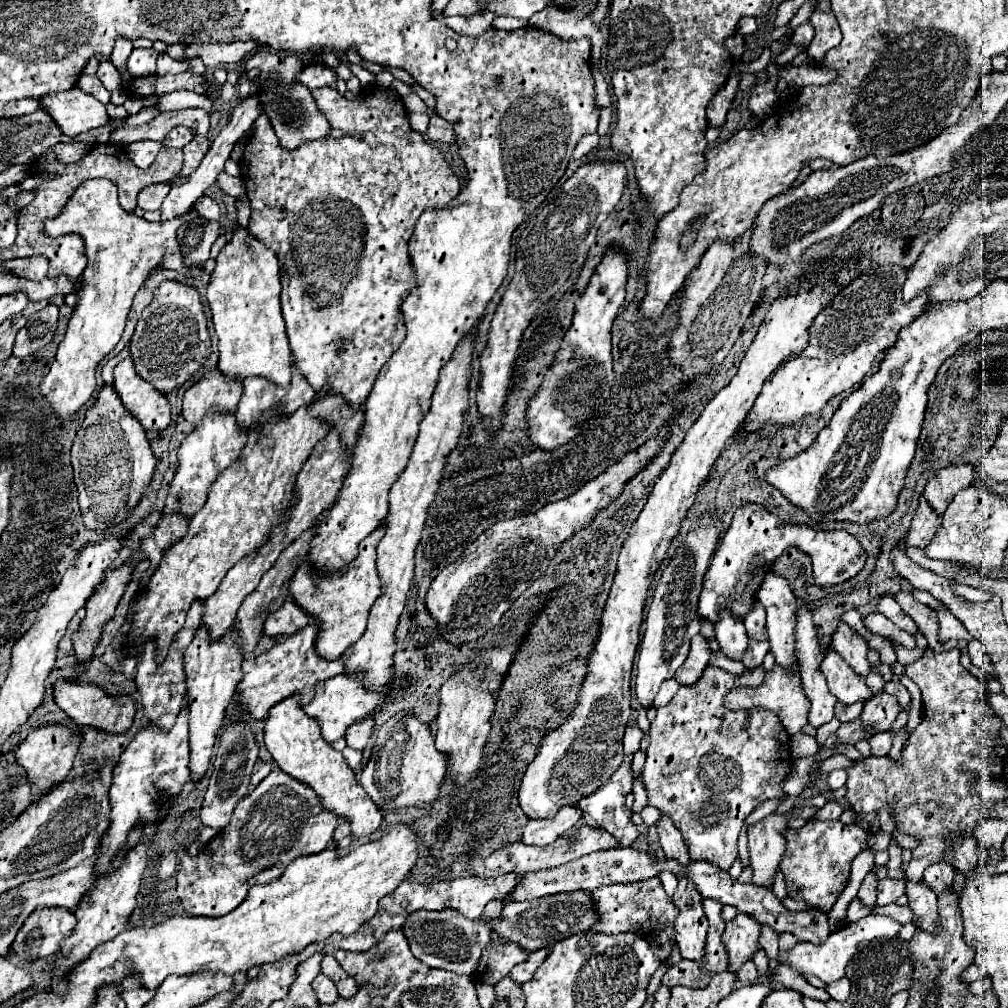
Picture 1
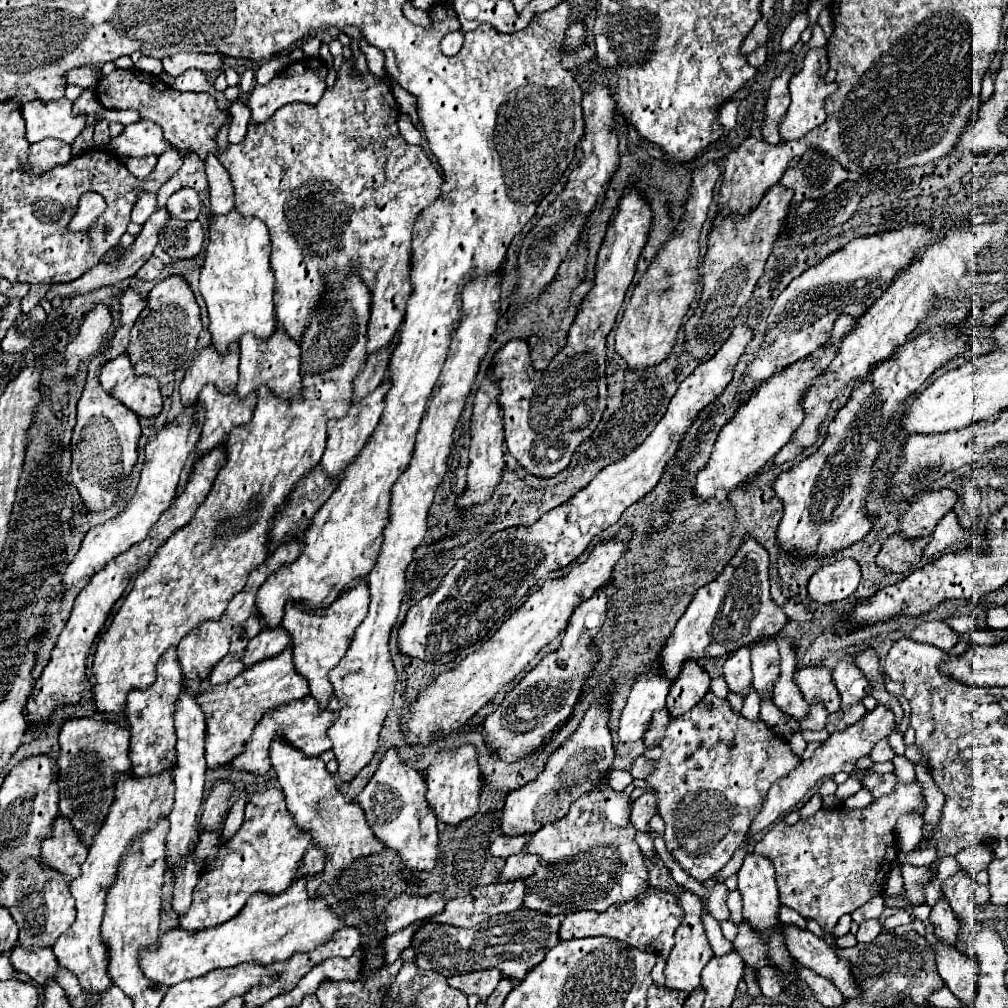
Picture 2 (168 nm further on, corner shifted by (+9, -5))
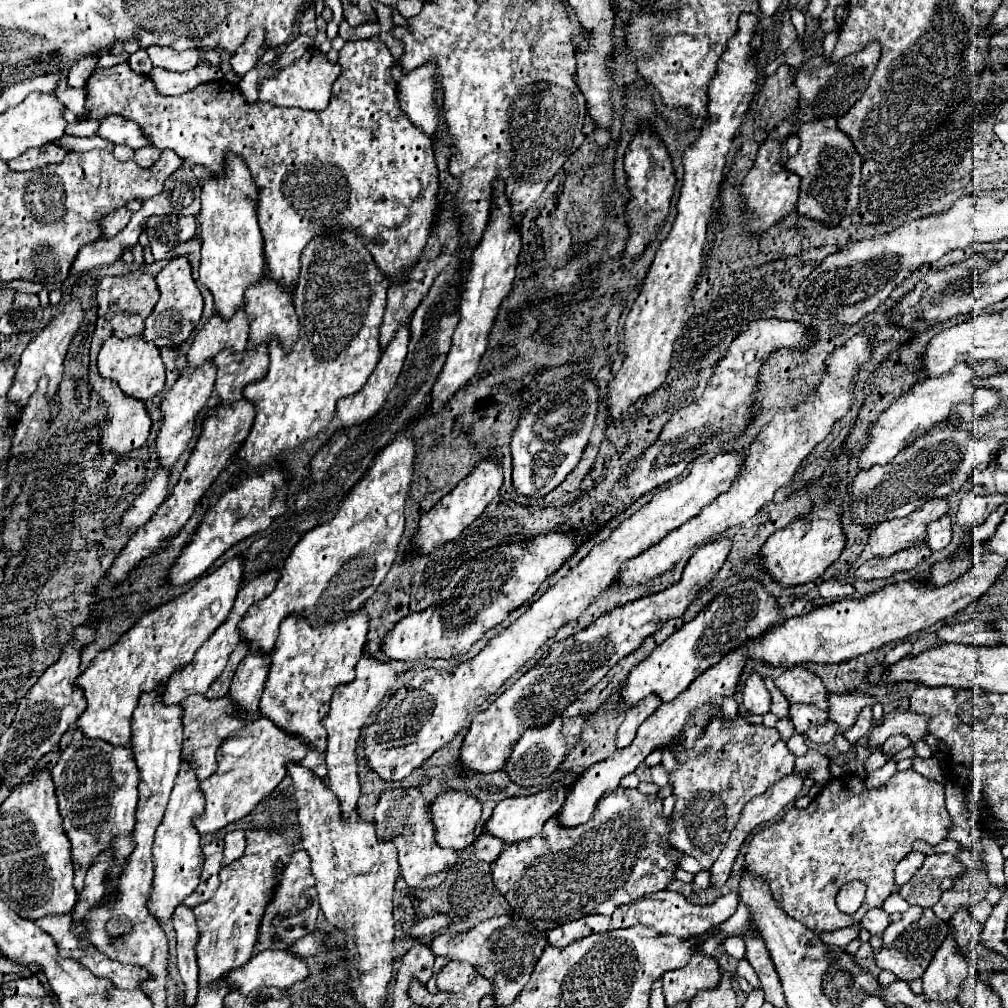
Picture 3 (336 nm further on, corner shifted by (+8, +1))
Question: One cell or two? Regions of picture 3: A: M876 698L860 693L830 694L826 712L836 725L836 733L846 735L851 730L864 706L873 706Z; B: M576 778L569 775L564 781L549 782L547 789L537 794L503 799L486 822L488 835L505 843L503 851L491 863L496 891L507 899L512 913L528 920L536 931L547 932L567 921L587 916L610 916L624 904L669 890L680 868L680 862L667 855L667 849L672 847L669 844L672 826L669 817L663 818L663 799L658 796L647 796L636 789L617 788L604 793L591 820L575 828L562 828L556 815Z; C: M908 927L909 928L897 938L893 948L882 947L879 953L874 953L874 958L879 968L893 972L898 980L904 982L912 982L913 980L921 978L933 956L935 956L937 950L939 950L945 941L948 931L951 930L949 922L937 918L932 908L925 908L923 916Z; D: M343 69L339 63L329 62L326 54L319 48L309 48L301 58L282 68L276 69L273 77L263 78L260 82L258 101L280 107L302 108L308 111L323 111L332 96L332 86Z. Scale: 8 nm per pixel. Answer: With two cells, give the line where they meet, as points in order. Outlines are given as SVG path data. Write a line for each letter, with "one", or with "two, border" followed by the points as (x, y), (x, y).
A: one
B: two, border (555, 817), (552, 816), (535, 835), (505, 845)
C: one
D: one

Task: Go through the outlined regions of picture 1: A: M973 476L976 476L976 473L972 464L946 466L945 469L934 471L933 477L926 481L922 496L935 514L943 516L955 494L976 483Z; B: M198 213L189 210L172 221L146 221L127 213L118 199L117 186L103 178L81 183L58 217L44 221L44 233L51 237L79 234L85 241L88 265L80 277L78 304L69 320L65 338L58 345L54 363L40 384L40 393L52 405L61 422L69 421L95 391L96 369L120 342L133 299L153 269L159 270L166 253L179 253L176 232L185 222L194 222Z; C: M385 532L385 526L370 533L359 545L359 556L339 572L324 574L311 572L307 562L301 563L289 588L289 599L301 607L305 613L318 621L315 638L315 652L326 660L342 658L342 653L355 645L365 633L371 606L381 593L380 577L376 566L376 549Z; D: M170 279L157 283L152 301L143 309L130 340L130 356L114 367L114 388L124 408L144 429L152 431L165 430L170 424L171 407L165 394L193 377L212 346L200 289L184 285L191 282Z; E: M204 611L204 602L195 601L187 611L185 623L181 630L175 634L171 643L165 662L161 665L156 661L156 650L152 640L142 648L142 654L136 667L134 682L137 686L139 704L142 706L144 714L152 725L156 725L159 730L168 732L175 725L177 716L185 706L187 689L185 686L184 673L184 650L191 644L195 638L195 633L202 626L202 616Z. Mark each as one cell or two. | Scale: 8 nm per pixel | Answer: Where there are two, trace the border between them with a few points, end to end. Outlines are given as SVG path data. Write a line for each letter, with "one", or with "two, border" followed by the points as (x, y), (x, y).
A: one
B: one
C: one
D: two, border (130, 356), (129, 358), (135, 371), (164, 394)
E: one

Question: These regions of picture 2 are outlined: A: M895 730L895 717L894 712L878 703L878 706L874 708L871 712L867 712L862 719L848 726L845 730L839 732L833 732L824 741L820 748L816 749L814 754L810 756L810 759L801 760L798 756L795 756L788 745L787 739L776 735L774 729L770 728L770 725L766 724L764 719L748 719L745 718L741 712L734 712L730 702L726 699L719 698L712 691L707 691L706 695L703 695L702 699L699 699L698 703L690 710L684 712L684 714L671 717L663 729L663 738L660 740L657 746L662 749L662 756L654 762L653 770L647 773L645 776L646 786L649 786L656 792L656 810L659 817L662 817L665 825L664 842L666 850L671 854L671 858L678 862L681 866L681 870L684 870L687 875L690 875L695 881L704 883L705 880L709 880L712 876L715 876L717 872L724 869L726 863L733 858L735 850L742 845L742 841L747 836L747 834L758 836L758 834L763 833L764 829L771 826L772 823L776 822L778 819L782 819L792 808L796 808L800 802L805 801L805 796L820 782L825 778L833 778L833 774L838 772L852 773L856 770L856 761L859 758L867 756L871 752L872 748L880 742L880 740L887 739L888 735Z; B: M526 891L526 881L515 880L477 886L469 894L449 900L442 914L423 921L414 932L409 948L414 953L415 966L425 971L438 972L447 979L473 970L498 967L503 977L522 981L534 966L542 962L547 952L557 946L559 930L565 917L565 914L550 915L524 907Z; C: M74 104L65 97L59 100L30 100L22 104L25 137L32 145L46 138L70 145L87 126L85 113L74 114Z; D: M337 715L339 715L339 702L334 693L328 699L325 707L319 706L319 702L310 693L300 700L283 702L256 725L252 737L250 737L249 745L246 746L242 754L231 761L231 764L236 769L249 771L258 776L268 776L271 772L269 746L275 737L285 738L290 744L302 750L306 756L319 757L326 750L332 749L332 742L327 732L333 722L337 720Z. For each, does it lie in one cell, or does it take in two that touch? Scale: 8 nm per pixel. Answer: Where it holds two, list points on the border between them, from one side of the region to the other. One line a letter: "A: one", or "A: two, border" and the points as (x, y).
A: two, border (801, 760), (797, 766), (768, 790), (761, 808), (751, 821), (749, 833)
B: two, border (523, 907), (506, 913), (492, 915), (473, 927), (462, 927), (430, 920)
C: one
D: one

